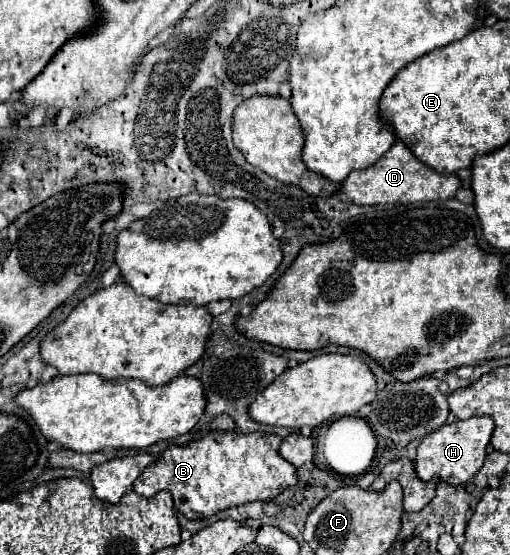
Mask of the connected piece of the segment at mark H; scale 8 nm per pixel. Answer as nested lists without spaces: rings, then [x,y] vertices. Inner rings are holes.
[[[472,416],[466,420],[454,420],[450,424],[444,424],[442,428],[428,434],[420,446],[416,456],[416,472],[420,480],[444,480],[450,486],[466,484],[484,464],[486,448],[490,442],[494,430],[494,420],[490,416]]]

